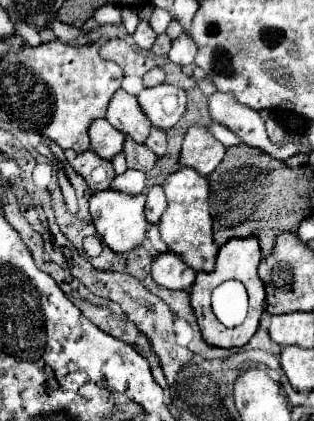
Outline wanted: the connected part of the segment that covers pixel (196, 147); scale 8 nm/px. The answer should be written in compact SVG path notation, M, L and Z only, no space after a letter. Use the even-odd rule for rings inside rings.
M191 126L185 134L179 166L191 166L201 176L209 176L225 156L225 146L207 128Z

